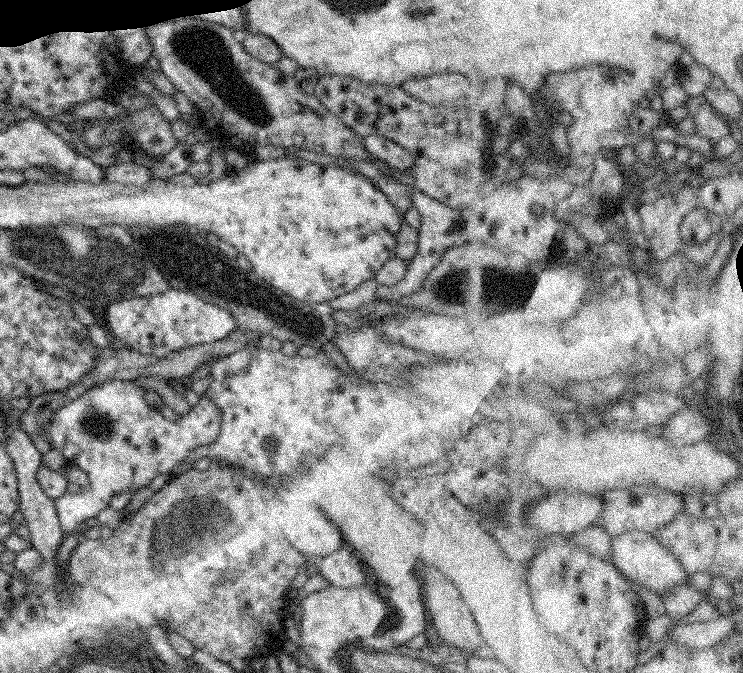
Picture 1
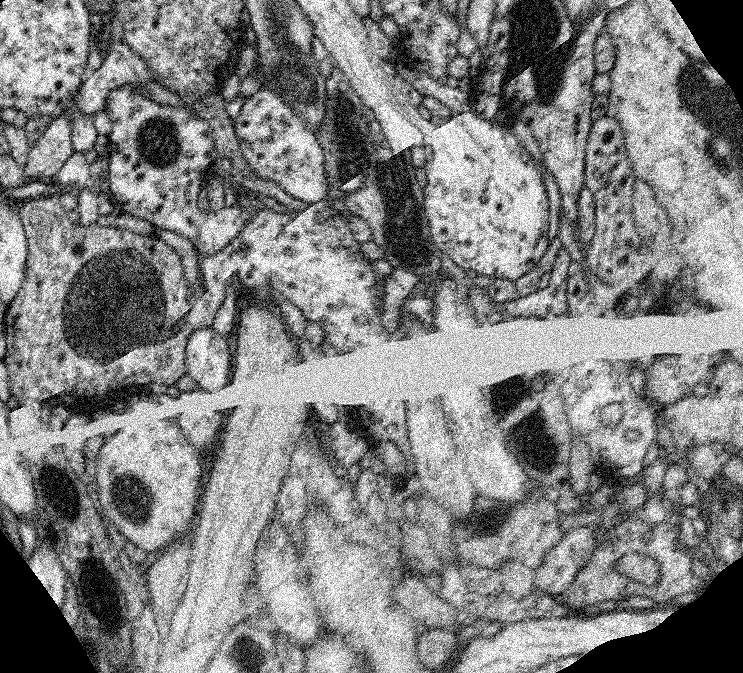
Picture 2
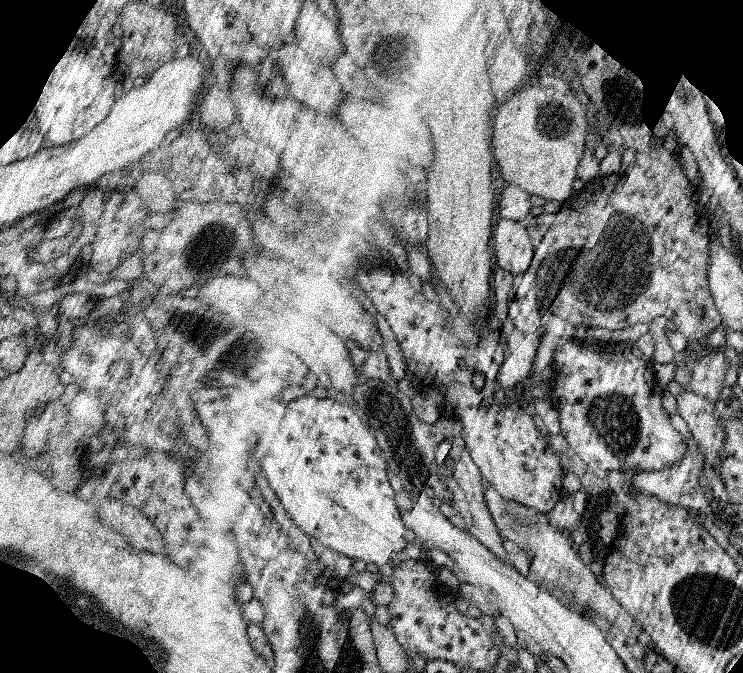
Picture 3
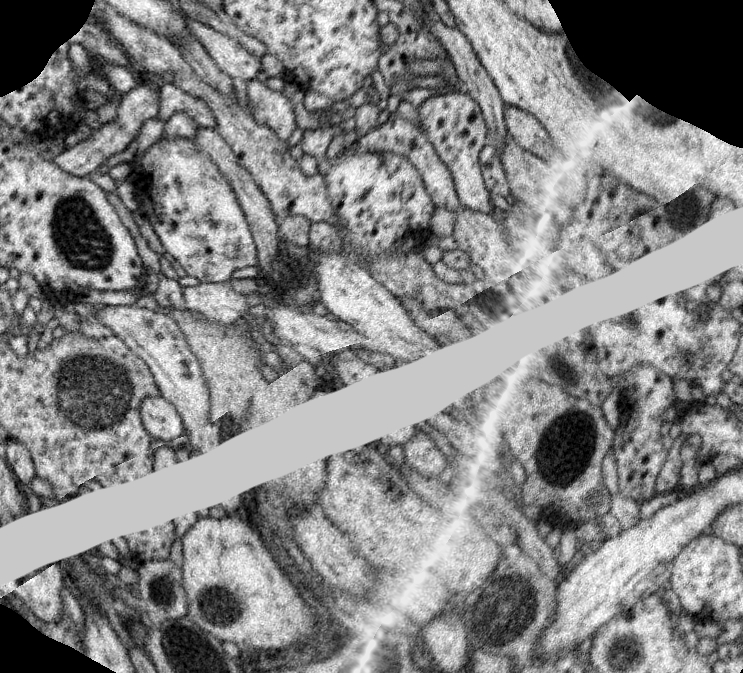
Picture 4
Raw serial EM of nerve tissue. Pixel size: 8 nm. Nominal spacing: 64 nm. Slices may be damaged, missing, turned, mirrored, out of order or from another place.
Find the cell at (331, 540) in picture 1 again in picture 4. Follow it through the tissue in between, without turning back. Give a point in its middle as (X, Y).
(160, 418)

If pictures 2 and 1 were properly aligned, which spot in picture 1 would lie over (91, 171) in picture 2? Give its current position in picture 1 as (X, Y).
(79, 496)

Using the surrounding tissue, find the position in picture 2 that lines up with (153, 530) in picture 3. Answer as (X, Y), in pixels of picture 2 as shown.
(633, 199)

